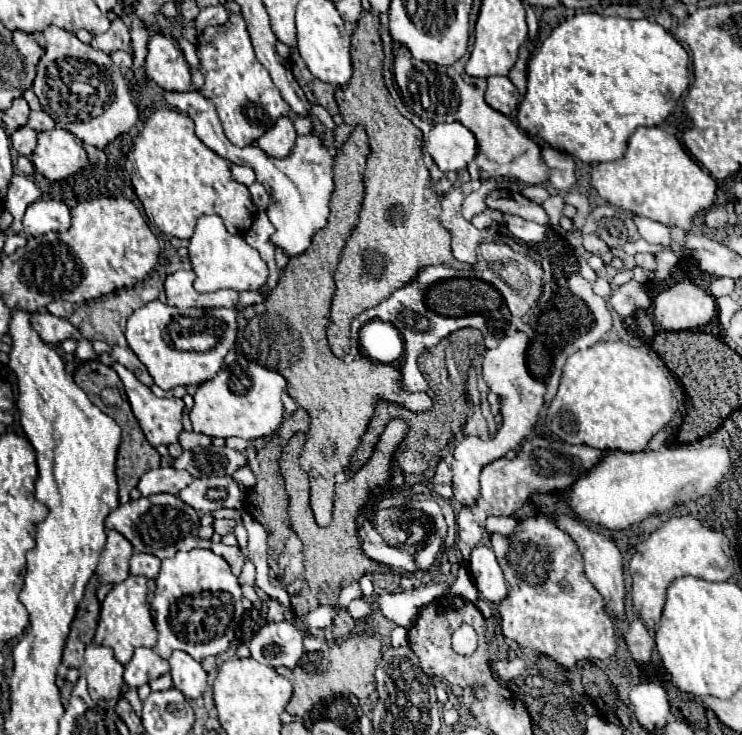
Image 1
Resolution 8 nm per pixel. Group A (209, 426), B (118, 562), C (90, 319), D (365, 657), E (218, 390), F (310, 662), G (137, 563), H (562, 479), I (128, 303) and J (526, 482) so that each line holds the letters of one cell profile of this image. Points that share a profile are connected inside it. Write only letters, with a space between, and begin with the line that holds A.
A E
B
C I
D F
G
H J

